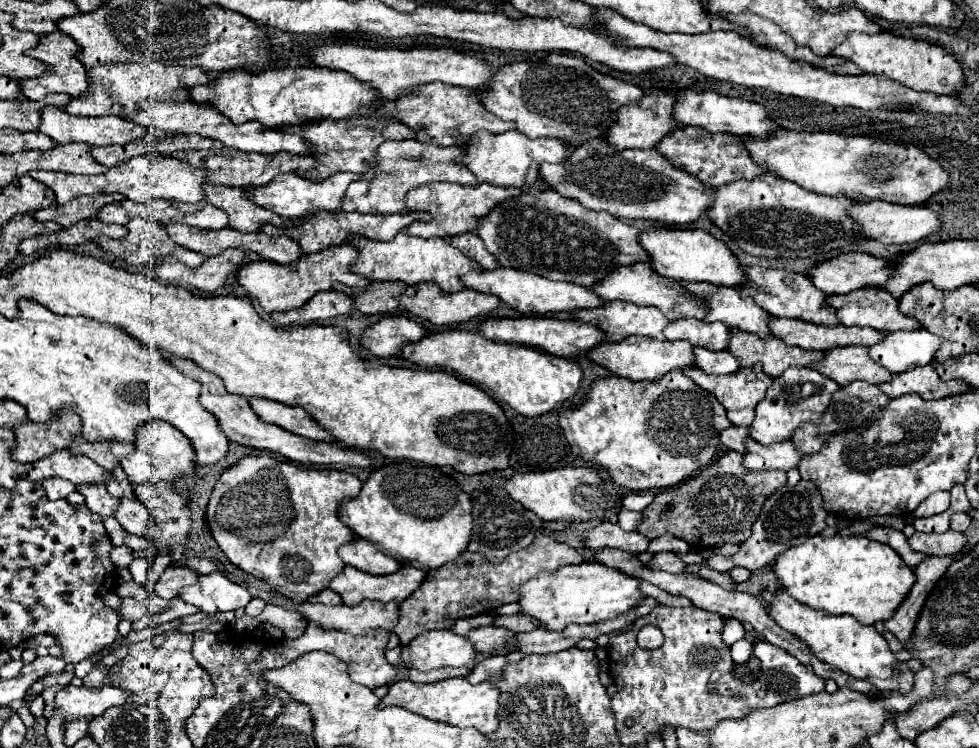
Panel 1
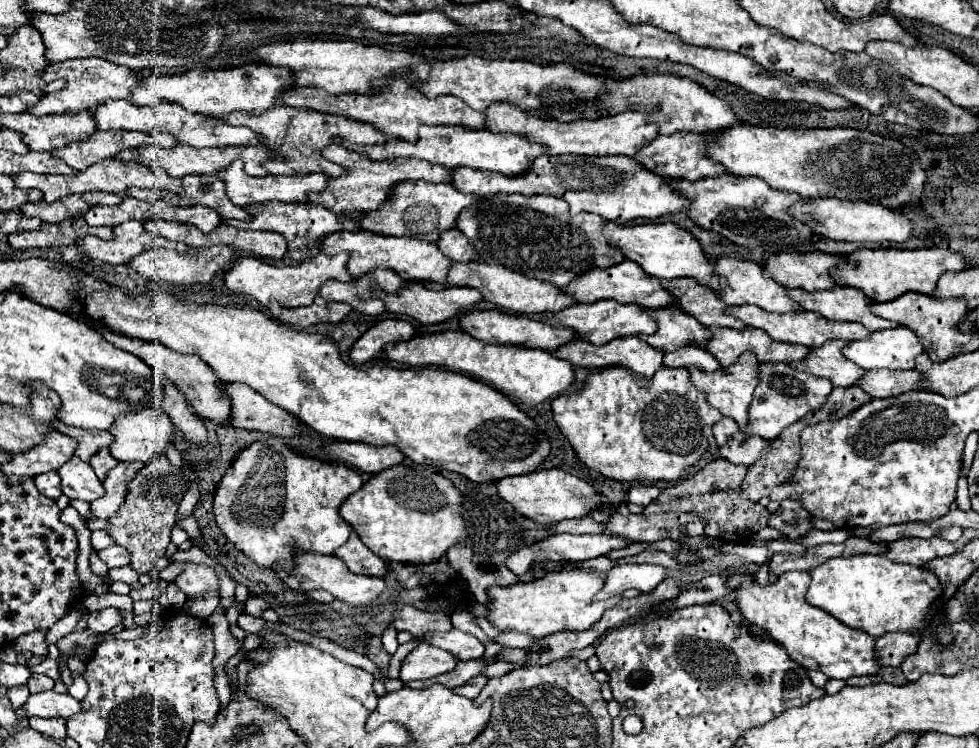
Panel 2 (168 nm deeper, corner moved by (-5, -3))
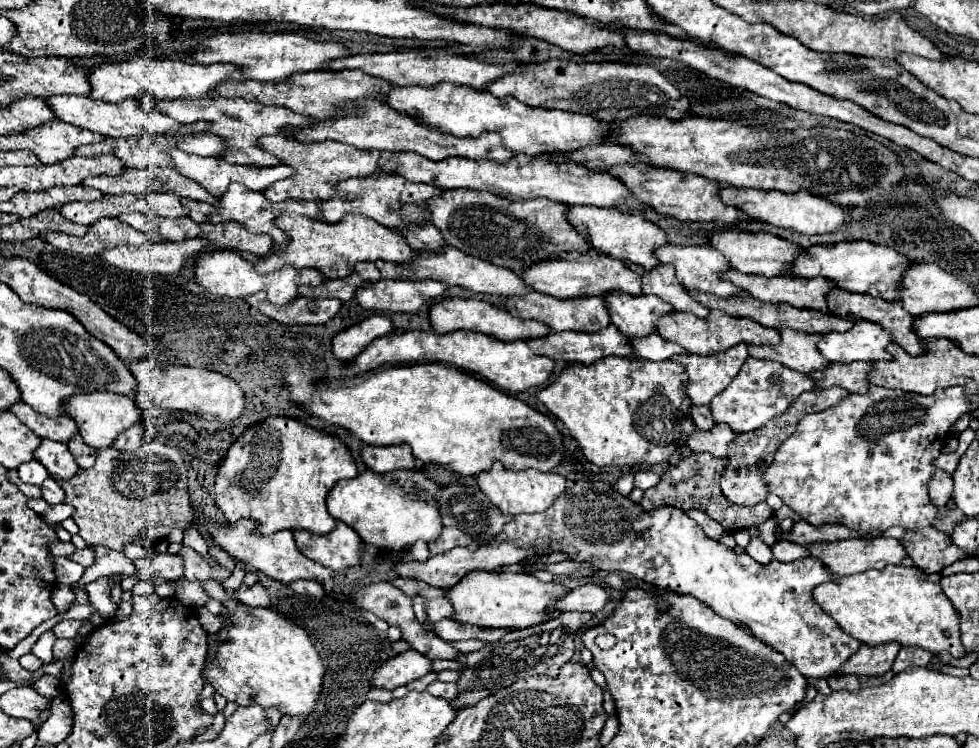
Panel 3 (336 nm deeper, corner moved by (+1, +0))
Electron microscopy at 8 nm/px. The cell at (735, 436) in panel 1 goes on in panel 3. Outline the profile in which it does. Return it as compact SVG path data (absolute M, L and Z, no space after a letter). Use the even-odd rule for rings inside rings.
M693 405L693 407L691 407L691 419L693 419L695 427L705 429L705 431L715 425L715 421L713 421L711 411L709 411L707 405Z

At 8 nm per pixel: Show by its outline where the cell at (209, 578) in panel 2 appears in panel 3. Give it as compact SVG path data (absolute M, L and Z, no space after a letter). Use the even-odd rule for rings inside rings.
M149 547L147 555L133 561L139 575L137 579L145 581L151 577L161 577L161 579L169 579L175 581L183 575L183 561L179 559L179 555L171 555L171 553L159 553L157 549Z

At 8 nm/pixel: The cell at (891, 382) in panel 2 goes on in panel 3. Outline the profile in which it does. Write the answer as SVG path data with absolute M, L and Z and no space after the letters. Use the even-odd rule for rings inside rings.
M829 363L827 369L815 371L809 377L815 381L817 387L843 387L849 393L865 393L869 389L867 381L867 371L869 363Z

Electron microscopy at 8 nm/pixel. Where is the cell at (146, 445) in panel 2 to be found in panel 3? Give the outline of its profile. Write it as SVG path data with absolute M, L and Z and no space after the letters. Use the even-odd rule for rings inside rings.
M103 391L71 395L71 397L67 397L67 401L63 401L63 411L67 415L71 415L71 419L79 425L79 433L81 433L83 441L95 449L113 445L121 431L129 429L135 421L141 419L141 411L131 397L117 395L117 393L103 393Z

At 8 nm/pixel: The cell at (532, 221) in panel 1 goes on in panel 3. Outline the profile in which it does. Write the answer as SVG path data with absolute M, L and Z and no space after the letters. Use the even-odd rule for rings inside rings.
M455 189L443 191L443 197L427 201L427 209L431 213L431 223L443 233L447 245L515 273L521 273L535 261L553 259L563 251L585 253L589 249L589 243L567 223L567 205L551 199L507 201L487 191Z

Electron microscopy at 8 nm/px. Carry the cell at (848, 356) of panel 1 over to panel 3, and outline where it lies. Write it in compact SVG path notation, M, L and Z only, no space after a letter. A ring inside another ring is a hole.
M779 329L781 343L779 345L751 345L749 355L755 359L769 359L783 363L785 367L791 367L799 373L811 373L827 367L825 357L817 351L819 335L811 333L799 333L795 329Z

